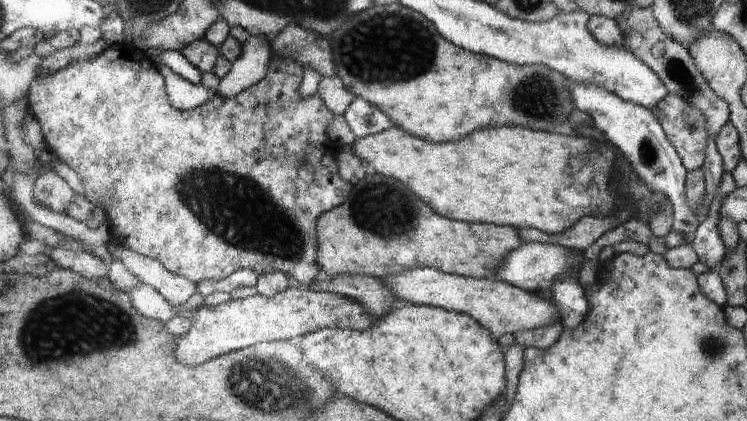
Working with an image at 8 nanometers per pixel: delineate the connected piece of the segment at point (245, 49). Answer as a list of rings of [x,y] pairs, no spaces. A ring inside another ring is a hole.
[[[249,35],[241,45],[240,56],[231,62],[228,74],[220,79],[216,92],[229,99],[258,84],[266,76],[271,57],[270,40],[260,35]]]

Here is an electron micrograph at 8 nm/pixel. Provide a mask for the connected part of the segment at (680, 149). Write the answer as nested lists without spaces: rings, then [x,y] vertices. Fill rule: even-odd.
[[[668,93],[653,108],[659,112],[659,123],[662,125],[668,140],[680,155],[687,172],[702,167],[707,158],[709,139],[713,136],[703,112],[676,93]]]

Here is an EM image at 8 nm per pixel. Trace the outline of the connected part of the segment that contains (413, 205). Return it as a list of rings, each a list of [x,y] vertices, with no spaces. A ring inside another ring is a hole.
[[[374,170],[361,178],[342,205],[322,214],[317,221],[317,264],[332,277],[336,275],[366,275],[385,279],[416,267],[432,267],[465,277],[498,278],[499,269],[509,253],[526,244],[520,239],[517,228],[492,223],[456,222],[442,216],[424,204],[408,186],[396,182]]]

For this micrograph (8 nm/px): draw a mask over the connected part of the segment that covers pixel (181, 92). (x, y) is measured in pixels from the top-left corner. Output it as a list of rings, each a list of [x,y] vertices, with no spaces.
[[[156,65],[156,68],[163,74],[172,108],[191,111],[206,104],[216,94],[207,86],[192,84],[189,80],[178,76],[166,65]]]

